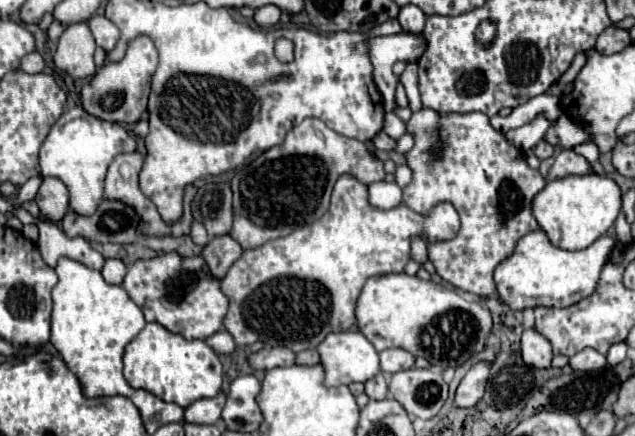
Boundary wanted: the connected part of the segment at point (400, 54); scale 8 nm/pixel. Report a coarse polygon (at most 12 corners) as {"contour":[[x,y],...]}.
{"contour":[[416,34],[380,36],[368,56],[384,108],[396,108],[394,62],[414,62],[426,48]]}

